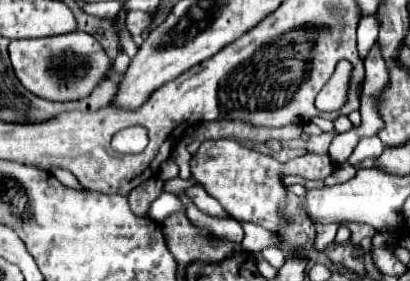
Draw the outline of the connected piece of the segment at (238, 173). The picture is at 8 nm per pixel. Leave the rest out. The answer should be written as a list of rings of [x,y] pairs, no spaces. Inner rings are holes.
[[[234,140],[202,142],[196,156],[192,156],[190,166],[192,166],[192,178],[198,184],[202,184],[206,192],[214,196],[232,218],[254,222],[270,232],[280,232],[288,224],[288,218],[282,216],[282,210],[286,206],[286,186],[282,182],[284,176],[294,174],[308,180],[324,180],[336,170],[336,164],[332,162],[330,154],[324,156],[304,154],[286,164],[280,164],[272,156],[248,150]]]

